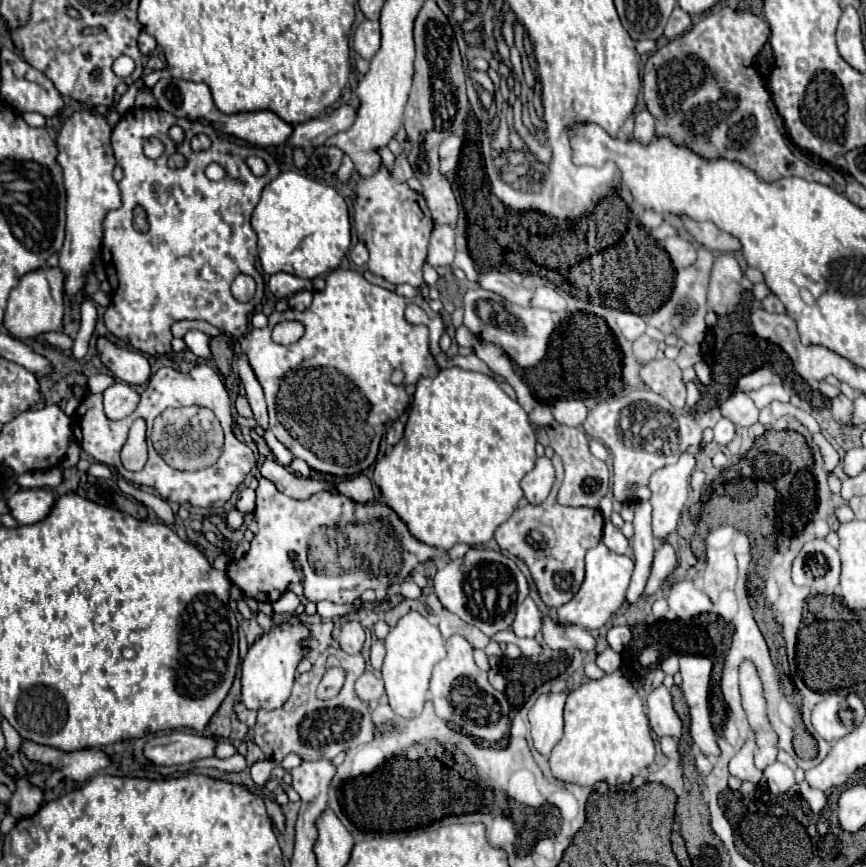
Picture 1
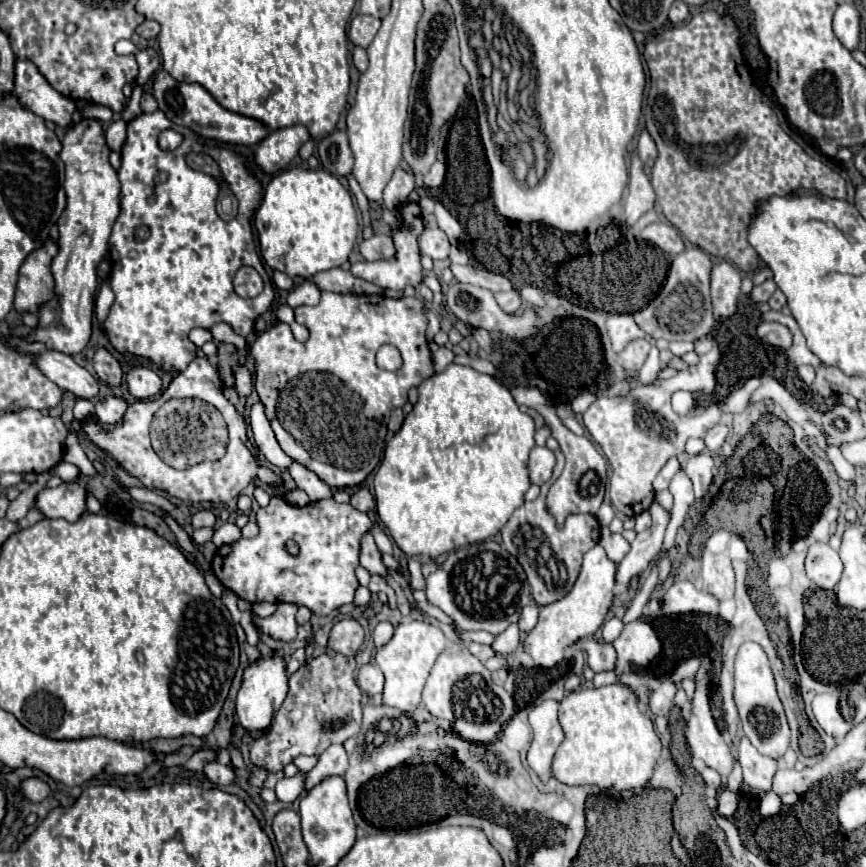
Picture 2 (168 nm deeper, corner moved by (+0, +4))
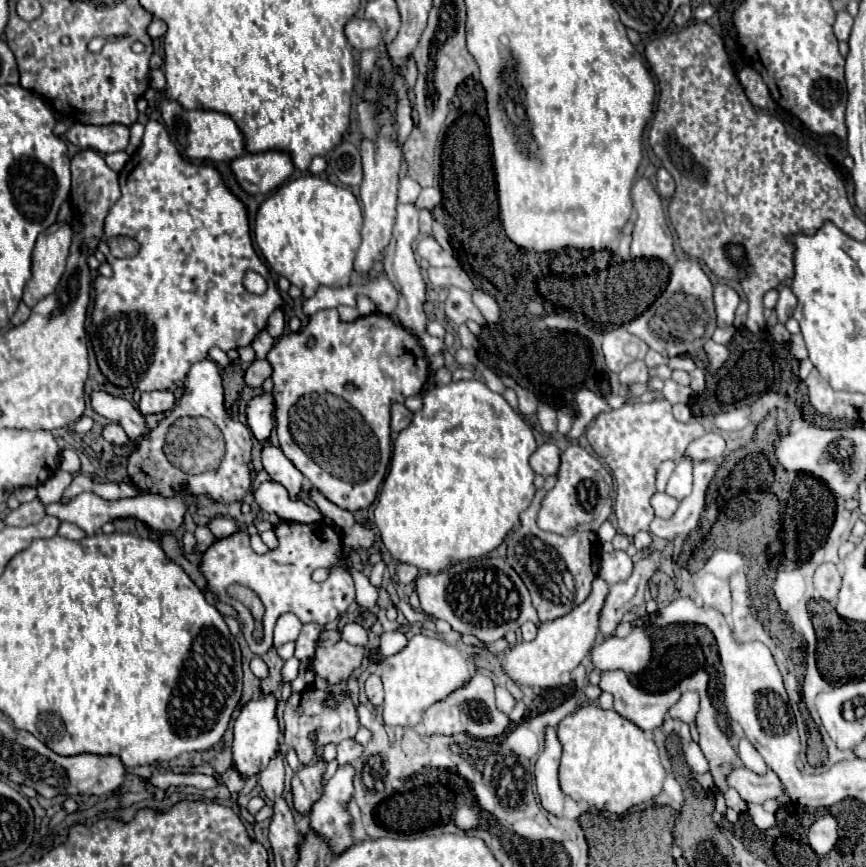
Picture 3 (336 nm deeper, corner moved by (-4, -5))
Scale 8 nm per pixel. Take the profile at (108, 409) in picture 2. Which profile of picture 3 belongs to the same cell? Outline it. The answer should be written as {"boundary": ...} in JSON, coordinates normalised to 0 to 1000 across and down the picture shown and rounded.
{"boundary":[[[136,488],[120,490],[118,504],[120,504],[125,511],[132,511],[132,513],[143,513],[143,511],[148,509],[148,502],[143,499],[143,495],[141,495]]]}

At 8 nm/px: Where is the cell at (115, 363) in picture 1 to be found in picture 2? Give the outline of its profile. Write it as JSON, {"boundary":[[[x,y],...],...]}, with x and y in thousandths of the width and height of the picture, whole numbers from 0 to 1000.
{"boundary":[[[166,422],[152,424],[152,427],[145,431],[145,443],[148,443],[150,454],[152,454],[157,461],[176,459],[176,457],[180,457],[180,454],[185,452],[185,448],[187,448],[185,434],[182,434],[178,427],[166,424]]]}

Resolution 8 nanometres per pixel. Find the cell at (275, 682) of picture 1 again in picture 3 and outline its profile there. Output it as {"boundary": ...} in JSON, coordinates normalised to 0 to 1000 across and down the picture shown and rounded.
{"boundary":[[[316,799],[300,802],[298,806],[289,806],[279,815],[279,820],[270,834],[270,857],[268,857],[270,885],[282,896],[300,892],[309,882],[309,878],[321,869],[323,836],[321,836],[321,827],[319,827],[319,815],[321,815],[321,809],[319,809]]]}

